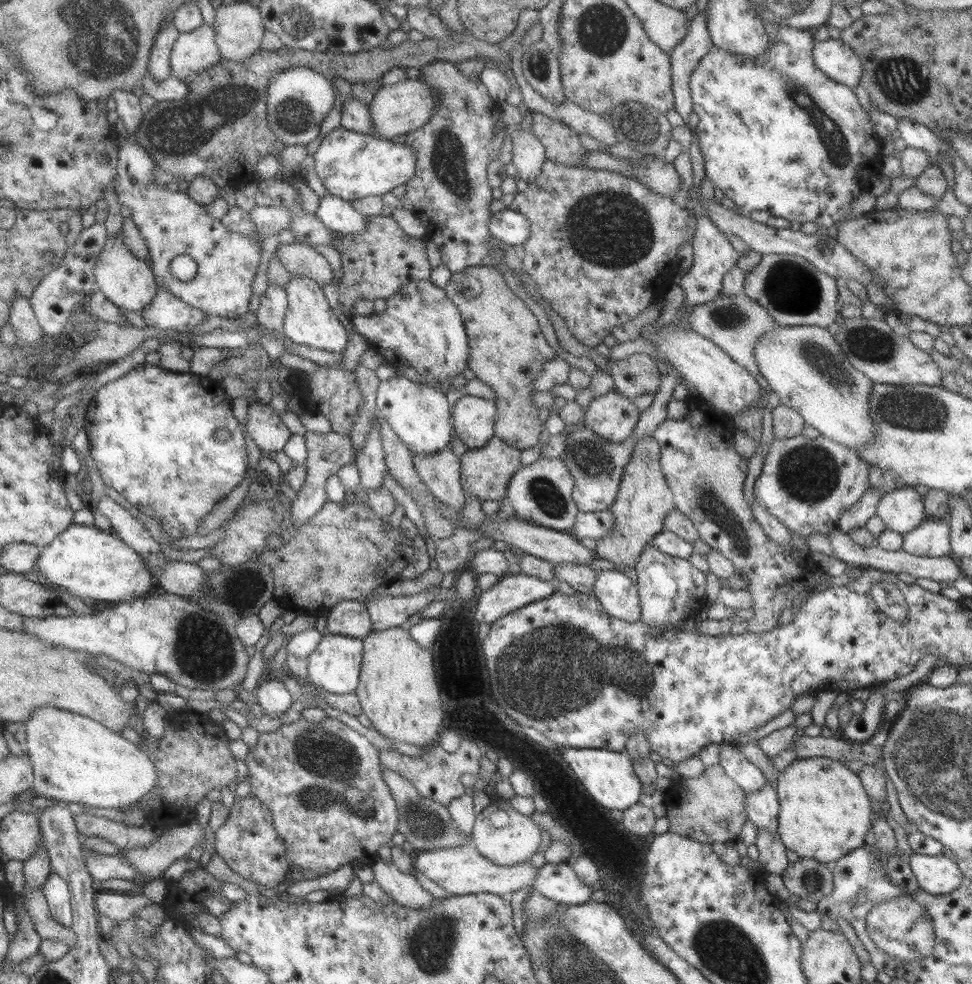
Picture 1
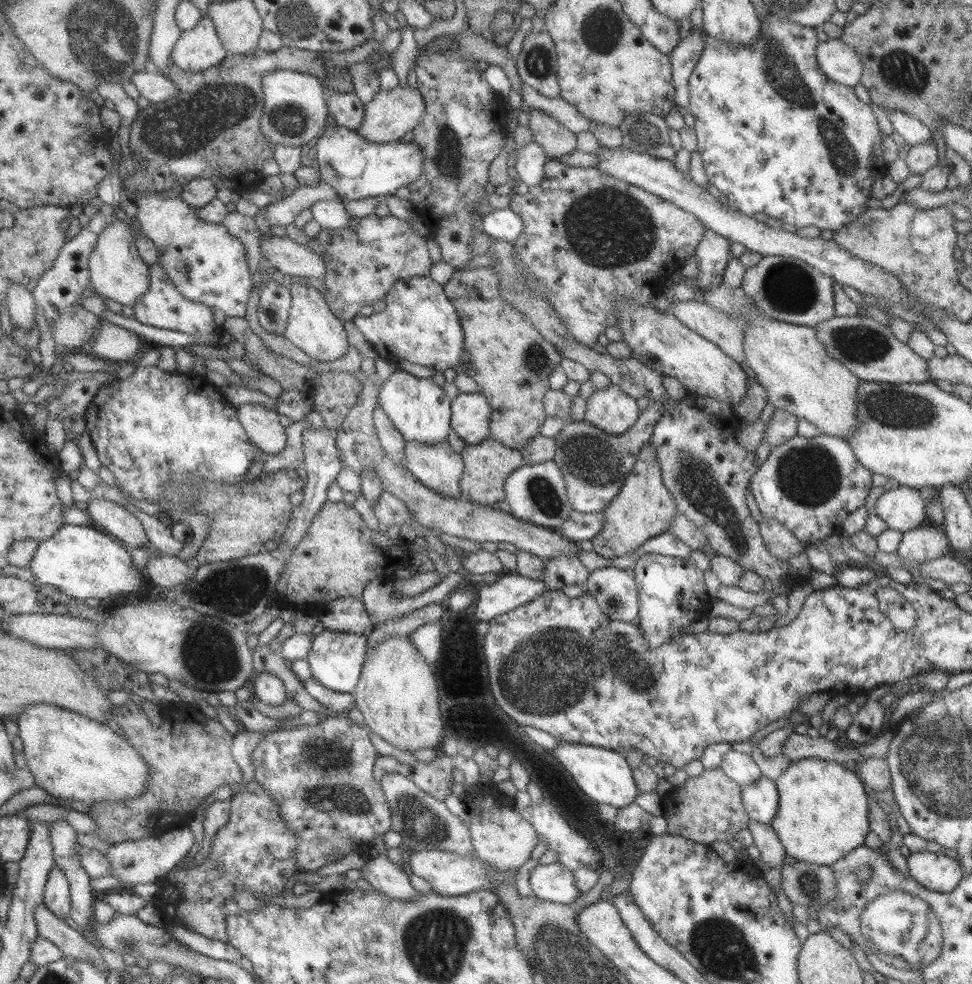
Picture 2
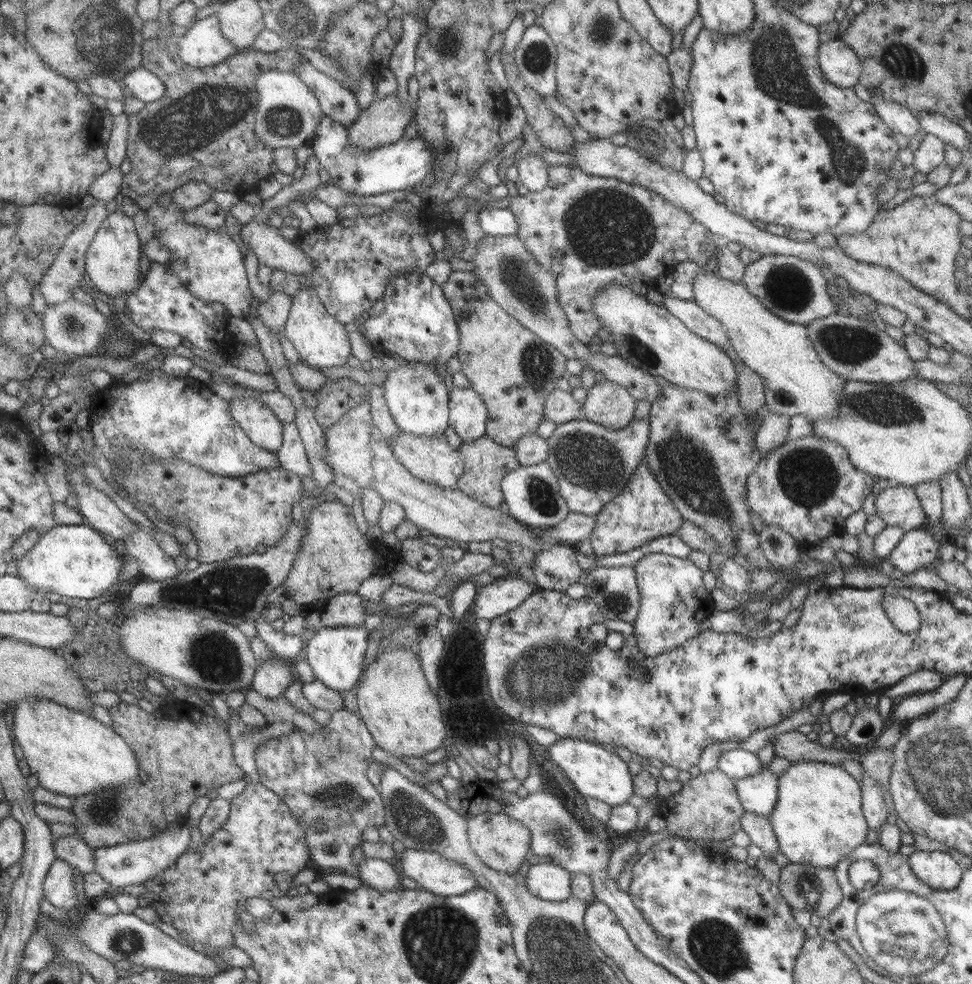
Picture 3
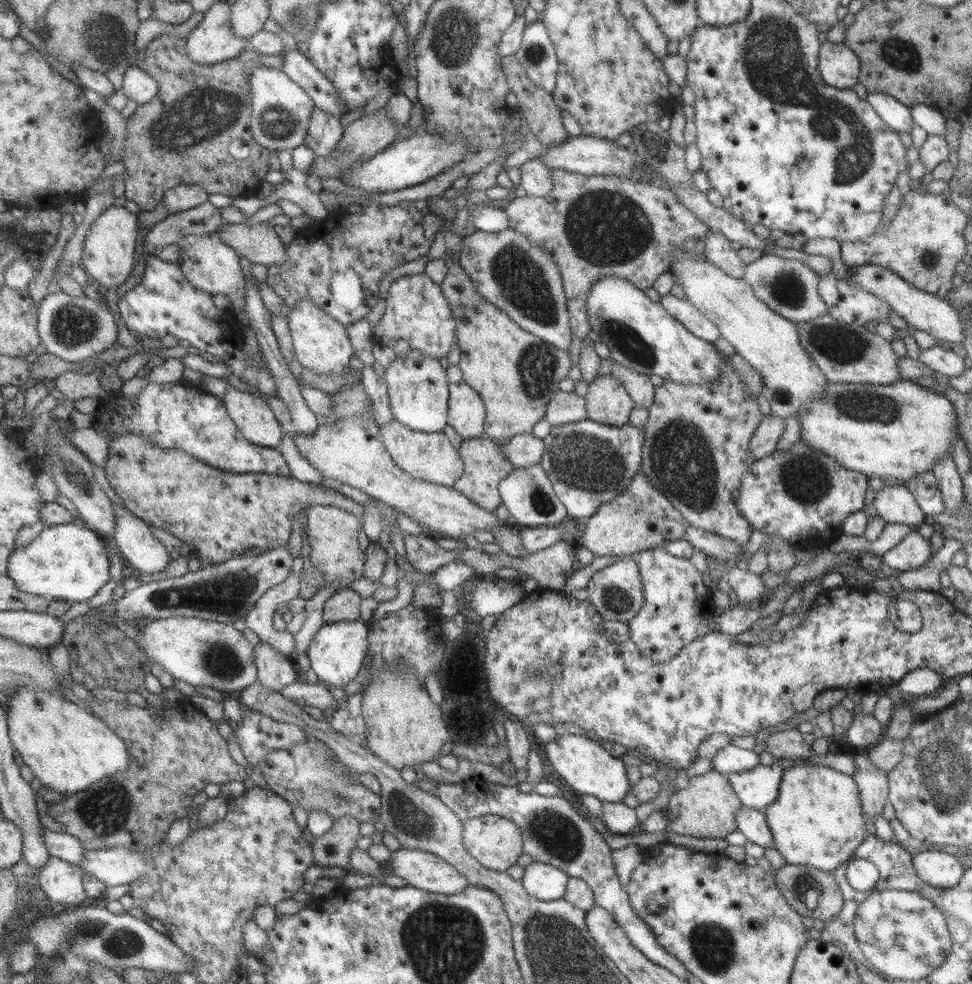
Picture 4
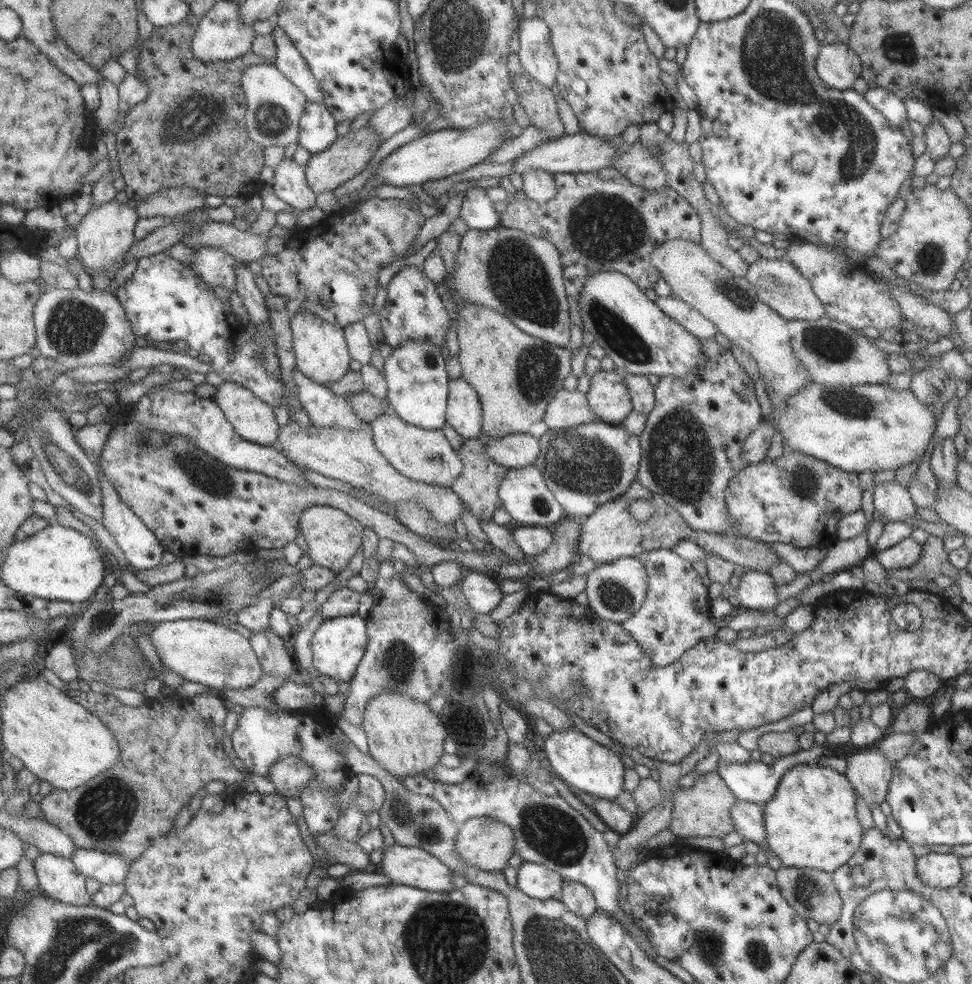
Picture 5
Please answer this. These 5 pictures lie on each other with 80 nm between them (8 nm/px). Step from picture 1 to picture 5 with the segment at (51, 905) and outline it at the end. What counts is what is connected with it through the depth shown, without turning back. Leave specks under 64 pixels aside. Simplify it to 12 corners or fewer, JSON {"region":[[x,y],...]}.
{"region":[[39,853],[40,892],[71,906],[91,905],[85,877],[70,859]]}

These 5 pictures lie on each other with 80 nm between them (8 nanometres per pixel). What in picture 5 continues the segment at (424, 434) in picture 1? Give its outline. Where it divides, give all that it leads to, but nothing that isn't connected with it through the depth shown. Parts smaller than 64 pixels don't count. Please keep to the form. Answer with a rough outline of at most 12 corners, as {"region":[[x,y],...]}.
{"region":[[407,339],[384,358],[391,414],[444,426],[441,349]]}

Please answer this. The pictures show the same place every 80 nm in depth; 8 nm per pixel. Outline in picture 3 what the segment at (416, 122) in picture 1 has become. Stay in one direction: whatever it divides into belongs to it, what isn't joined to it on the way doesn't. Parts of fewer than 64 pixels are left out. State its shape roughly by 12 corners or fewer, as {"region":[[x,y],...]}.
{"region":[[396,94],[371,102],[346,126],[347,140],[373,150],[403,136],[414,111]]}

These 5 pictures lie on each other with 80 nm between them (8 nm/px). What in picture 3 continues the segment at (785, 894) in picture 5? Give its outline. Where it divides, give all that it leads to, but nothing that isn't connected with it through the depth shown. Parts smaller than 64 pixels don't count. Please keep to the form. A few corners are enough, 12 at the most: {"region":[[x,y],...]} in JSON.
{"region":[[787,863],[776,885],[790,910],[821,919],[843,900],[831,868]]}

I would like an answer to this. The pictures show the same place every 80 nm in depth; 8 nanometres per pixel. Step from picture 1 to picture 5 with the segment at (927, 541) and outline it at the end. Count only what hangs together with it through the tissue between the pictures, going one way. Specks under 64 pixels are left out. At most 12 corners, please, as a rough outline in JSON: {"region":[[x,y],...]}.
{"region":[[910,536],[872,552],[883,569],[909,568],[922,551]]}

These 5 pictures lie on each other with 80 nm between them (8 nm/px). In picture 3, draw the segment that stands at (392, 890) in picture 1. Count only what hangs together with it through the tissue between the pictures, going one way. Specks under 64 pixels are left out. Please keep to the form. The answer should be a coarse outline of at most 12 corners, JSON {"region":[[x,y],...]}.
{"region":[[363,857],[357,877],[381,892],[403,889],[389,861]]}

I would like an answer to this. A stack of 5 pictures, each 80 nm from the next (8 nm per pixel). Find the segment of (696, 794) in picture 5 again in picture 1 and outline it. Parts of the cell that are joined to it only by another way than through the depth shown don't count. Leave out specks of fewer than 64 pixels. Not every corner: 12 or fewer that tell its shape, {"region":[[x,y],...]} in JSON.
{"region":[[707,766],[669,796],[668,831],[732,843],[748,819],[746,793]]}

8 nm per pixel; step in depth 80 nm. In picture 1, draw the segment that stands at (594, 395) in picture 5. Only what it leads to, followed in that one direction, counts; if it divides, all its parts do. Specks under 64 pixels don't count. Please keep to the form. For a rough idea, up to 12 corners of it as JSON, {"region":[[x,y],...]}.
{"region":[[611,389],[592,397],[583,426],[609,442],[633,434],[638,408]]}

